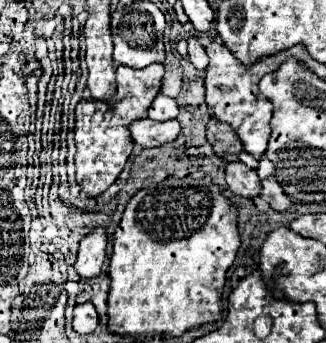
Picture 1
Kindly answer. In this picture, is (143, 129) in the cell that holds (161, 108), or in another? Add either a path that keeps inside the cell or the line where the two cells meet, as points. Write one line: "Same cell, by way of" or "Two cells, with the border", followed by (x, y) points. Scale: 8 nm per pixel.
Two cells, with the border (146, 117), (149, 117), (151, 120), (157, 122), (166, 122), (167, 120), (177, 119)

